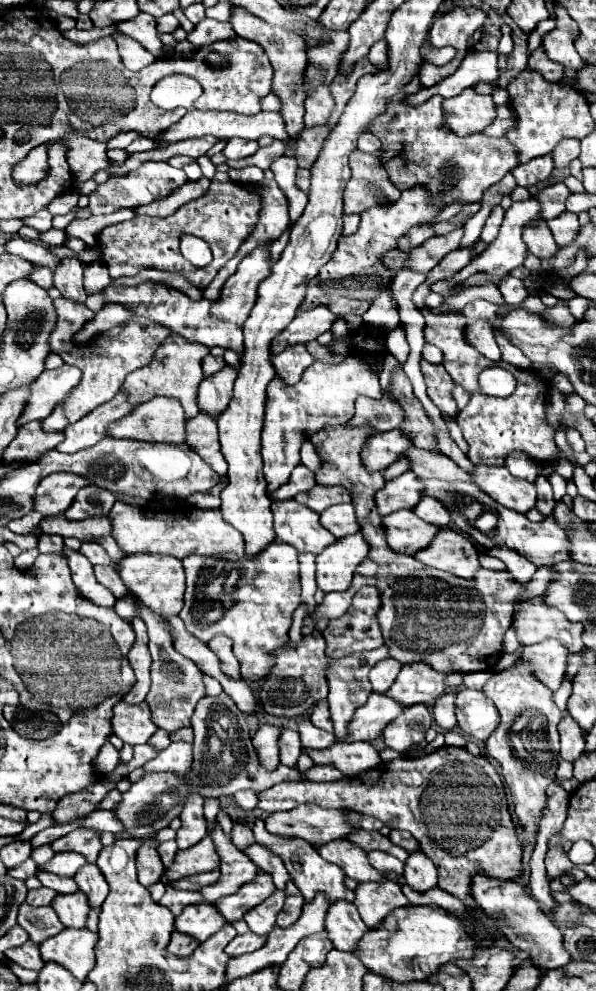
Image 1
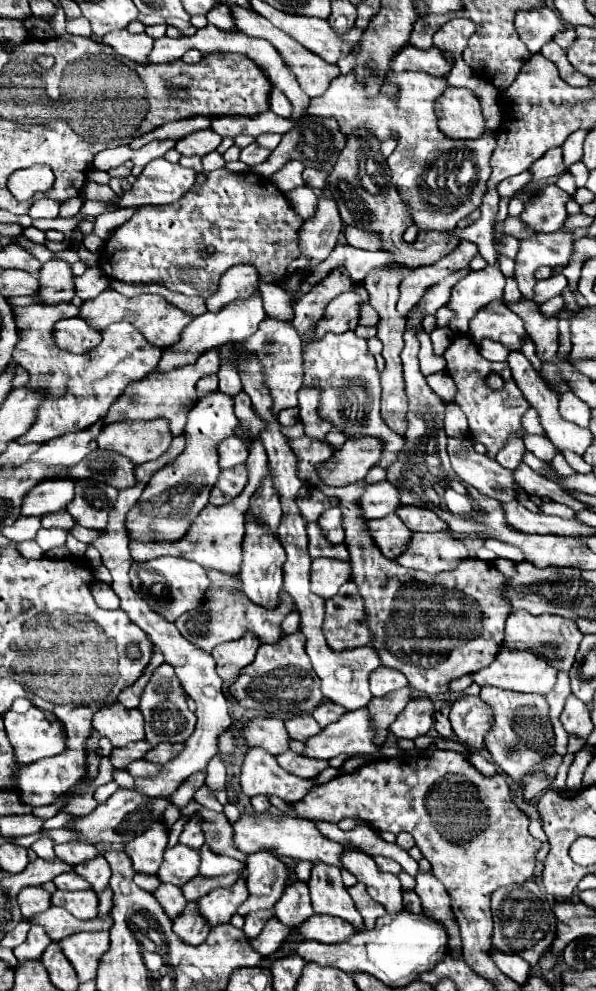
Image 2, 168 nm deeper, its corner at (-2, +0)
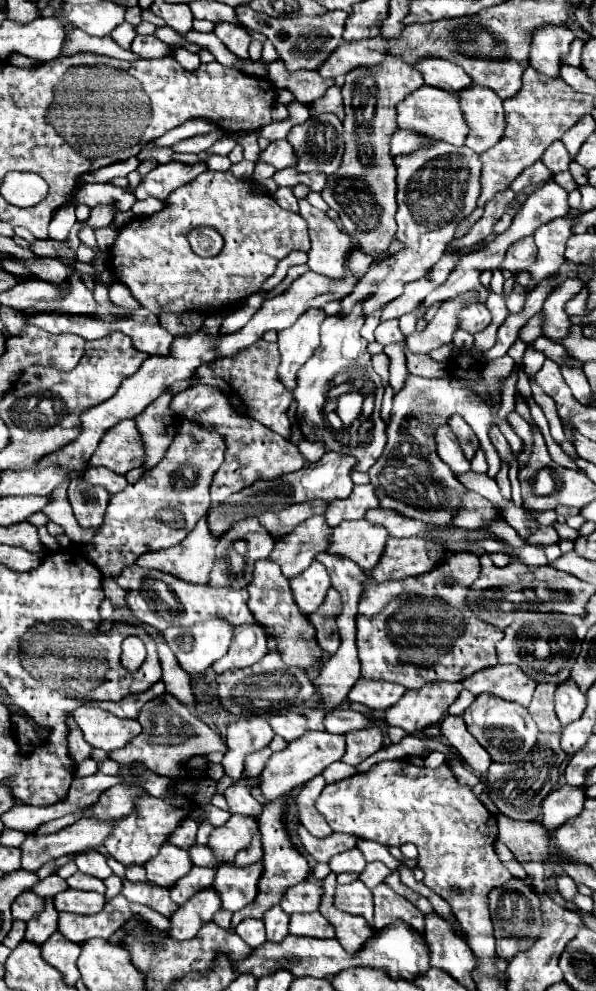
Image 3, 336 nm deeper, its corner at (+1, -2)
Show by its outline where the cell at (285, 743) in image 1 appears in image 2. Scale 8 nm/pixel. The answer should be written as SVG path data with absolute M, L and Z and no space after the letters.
M266 717L266 719L252 719L244 727L244 737L250 747L262 747L268 749L274 755L284 753L284 749L290 749L290 735L284 727L284 721Z

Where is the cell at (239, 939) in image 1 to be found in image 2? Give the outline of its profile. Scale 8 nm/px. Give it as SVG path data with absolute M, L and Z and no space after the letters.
M272 917L262 933L254 939L250 939L250 945L254 951L258 951L262 957L274 953L274 949L278 949L278 945L282 945L282 937L286 937L286 933L290 933L290 929L286 929L284 925L278 925L278 919Z

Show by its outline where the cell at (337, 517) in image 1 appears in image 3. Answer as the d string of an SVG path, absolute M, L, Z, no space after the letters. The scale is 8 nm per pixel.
M313 515L297 525L291 533L283 535L281 541L275 541L269 559L279 563L287 579L293 579L311 565L317 553L327 549L323 547L323 543L327 543L327 531L331 531L331 527L325 523L325 517Z

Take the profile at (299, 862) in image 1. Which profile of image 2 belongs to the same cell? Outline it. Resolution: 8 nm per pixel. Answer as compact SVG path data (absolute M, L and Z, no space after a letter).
M314 861L308 887L310 887L314 913L326 913L326 915L352 921L352 925L356 925L356 929L362 931L362 917L352 897L348 895L346 887L342 885L340 867Z

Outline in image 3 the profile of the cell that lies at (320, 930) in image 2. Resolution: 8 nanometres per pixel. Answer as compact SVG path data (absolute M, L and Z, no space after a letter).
M313 911L313 913L291 915L289 933L291 935L303 935L303 937L331 939L335 935L335 929L327 923L327 919L319 911Z

